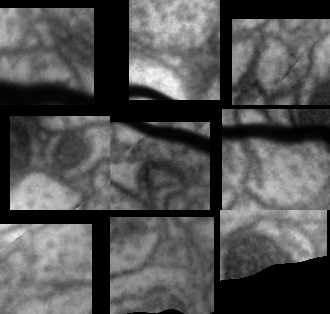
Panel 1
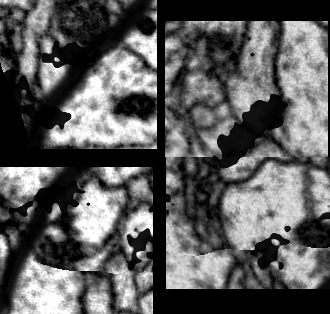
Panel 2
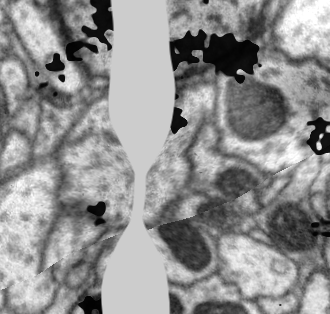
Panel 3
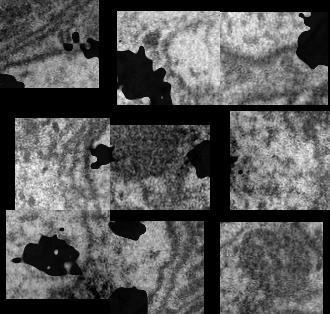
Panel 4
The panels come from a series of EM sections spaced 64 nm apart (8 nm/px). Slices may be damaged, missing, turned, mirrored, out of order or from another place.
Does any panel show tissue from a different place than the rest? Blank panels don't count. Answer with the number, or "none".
4

